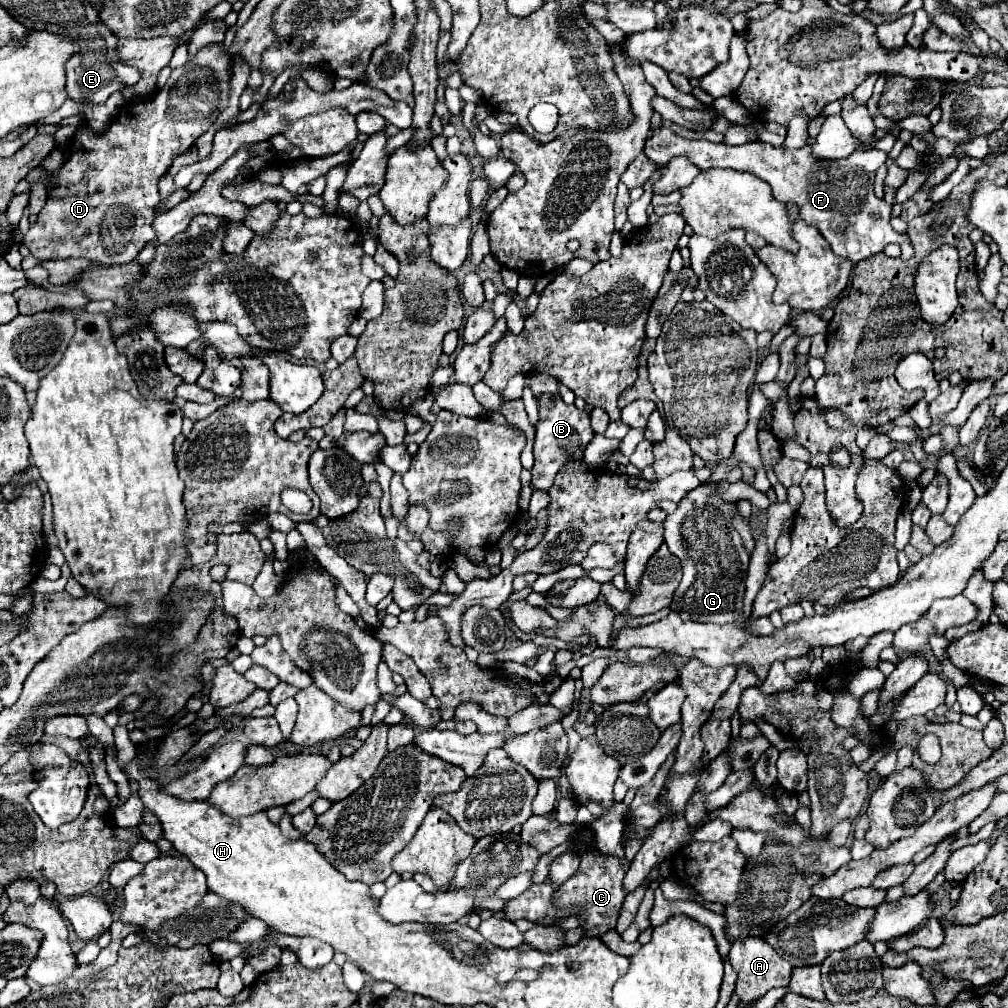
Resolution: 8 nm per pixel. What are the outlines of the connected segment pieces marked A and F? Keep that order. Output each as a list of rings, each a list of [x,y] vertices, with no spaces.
[[[746,937],[736,939],[730,947],[730,963],[738,973],[738,997],[742,1003],[754,1003],[772,987],[784,987],[790,983],[790,973],[793,967],[786,963],[764,939]]]
[[[662,127],[646,139],[644,155],[652,159],[656,165],[666,165],[672,157],[682,155],[688,157],[700,171],[708,171],[710,167],[730,167],[754,173],[756,177],[770,183],[772,193],[778,201],[794,203],[798,207],[800,219],[806,225],[816,227],[822,233],[822,237],[830,243],[834,253],[852,263],[858,263],[862,259],[868,259],[870,255],[880,253],[888,243],[910,241],[908,235],[900,235],[892,229],[892,205],[874,195],[876,171],[888,159],[888,155],[878,149],[854,151],[846,159],[828,159],[826,163],[816,163],[817,159],[813,157],[808,145],[794,151],[782,151],[780,147],[772,147],[770,143],[762,141],[726,145],[710,143],[706,139],[684,139],[678,137],[672,129]]]

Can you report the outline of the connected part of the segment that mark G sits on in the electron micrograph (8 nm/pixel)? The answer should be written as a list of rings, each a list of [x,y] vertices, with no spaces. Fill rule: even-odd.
[[[702,483],[686,499],[678,503],[678,509],[664,521],[664,541],[670,551],[680,559],[684,577],[674,593],[672,611],[686,621],[698,623],[734,623],[734,607],[740,607],[740,599],[746,593],[746,571],[750,553],[744,549],[738,531],[732,527],[732,507],[714,495],[718,489],[728,489],[728,483],[712,485]]]

